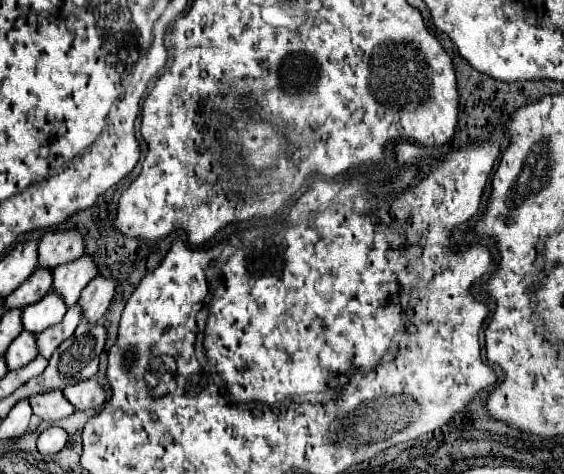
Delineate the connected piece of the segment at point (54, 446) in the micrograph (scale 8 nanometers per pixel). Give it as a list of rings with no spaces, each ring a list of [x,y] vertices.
[[[49,425],[45,427],[39,437],[37,437],[37,449],[39,453],[47,455],[47,453],[57,453],[65,447],[67,443],[67,431],[63,427],[57,427],[57,425]]]

